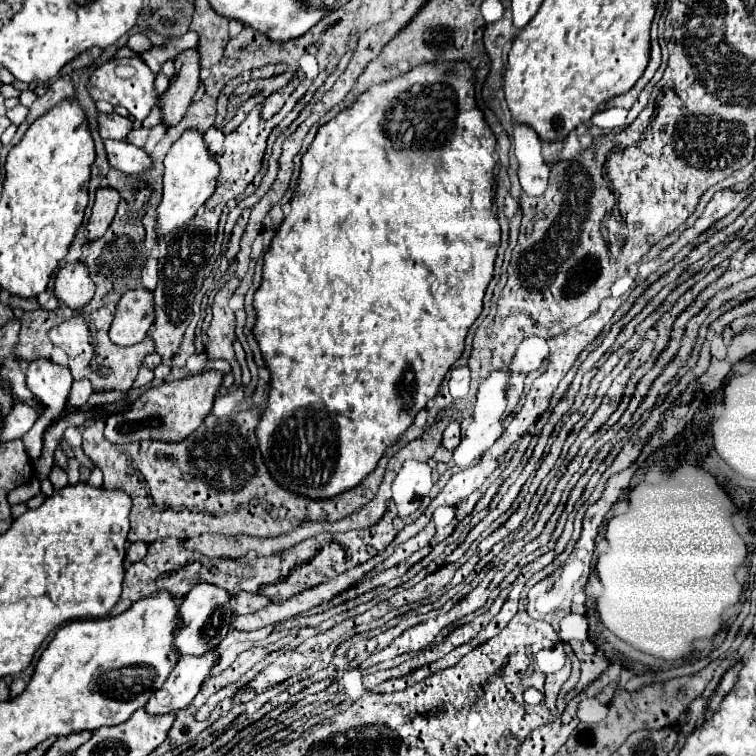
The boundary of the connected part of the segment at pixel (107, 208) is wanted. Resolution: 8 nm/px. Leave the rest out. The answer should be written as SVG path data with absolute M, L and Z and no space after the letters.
M100 187L96 191L96 199L94 199L94 207L92 207L92 217L84 229L84 235L88 241L96 241L98 237L102 237L106 233L106 229L110 227L114 215L116 215L116 207L118 207L120 195L116 189L112 187Z

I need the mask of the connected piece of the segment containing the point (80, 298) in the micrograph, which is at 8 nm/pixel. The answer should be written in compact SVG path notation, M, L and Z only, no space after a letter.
M84 263L64 265L54 281L54 297L72 311L78 311L94 297L94 283Z

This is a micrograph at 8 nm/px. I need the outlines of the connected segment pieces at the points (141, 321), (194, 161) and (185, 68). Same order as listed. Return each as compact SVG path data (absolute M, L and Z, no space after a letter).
M144 287L126 291L116 307L114 321L110 327L112 343L130 347L144 341L154 319L156 315L154 315L152 291Z
M186 129L182 137L170 147L166 159L164 159L164 195L162 203L158 205L158 233L166 235L184 223L188 223L200 205L214 193L216 189L216 177L220 173L220 165L214 159L214 155L208 151L206 141L202 133L196 133L196 129Z
M186 49L176 57L176 75L170 81L168 93L162 97L162 113L164 113L164 123L166 125L176 125L188 105L192 103L194 93L200 87L200 55L198 49Z

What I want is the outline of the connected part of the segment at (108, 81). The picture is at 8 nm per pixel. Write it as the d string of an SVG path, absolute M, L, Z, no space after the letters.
M112 59L104 65L100 65L88 81L88 89L90 95L96 101L108 101L112 105L120 105L124 109L128 109L128 113L138 119L144 121L152 109L152 105L156 103L156 91L154 91L154 73L150 71L150 67L140 59Z

